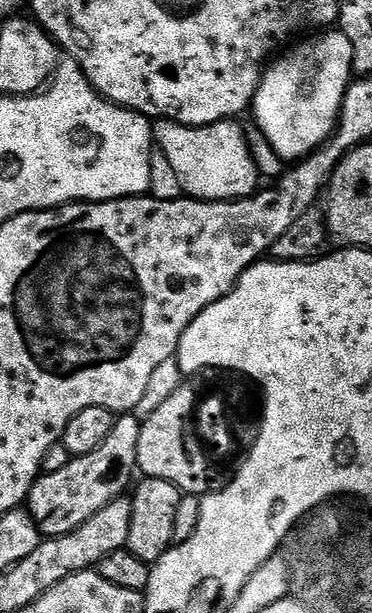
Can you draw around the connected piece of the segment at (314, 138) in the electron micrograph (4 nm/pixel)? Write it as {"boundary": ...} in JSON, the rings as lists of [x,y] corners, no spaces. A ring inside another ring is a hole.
{"boundary":[[[320,31],[304,40],[308,39],[301,45],[293,44],[280,55],[285,57],[277,56],[265,68],[250,110],[251,116],[256,116],[254,123],[285,163],[304,160],[329,141],[336,132],[340,108],[354,77],[354,47],[350,47],[344,33]]]}

